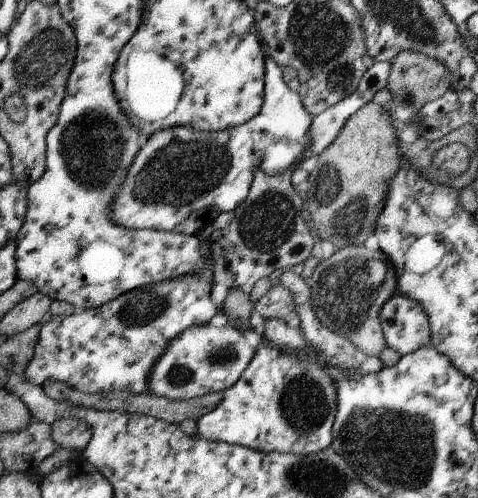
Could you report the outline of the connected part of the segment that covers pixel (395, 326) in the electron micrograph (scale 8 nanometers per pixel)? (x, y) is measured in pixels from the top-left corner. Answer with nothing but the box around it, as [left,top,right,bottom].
[381,292,433,356]

